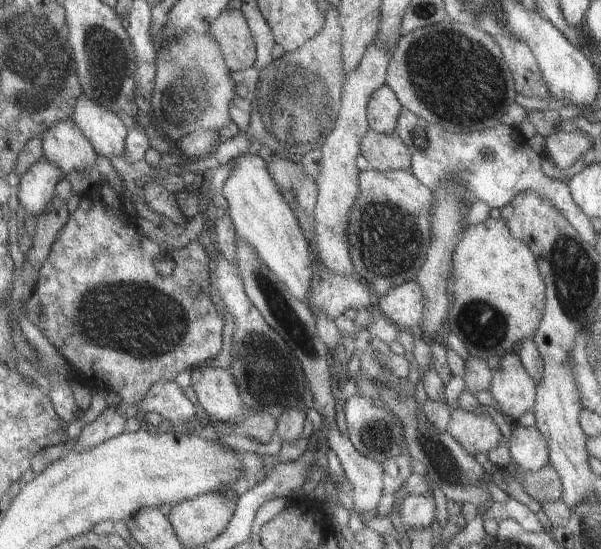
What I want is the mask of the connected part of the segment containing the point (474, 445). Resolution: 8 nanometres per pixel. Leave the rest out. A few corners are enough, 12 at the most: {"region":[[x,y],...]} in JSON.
{"region":[[486,407],[455,408],[447,432],[470,454],[505,440]]}

